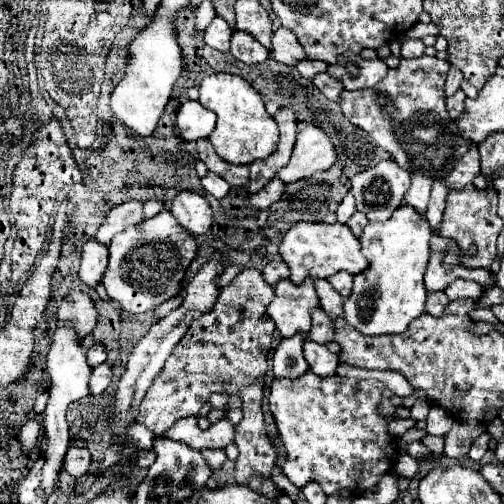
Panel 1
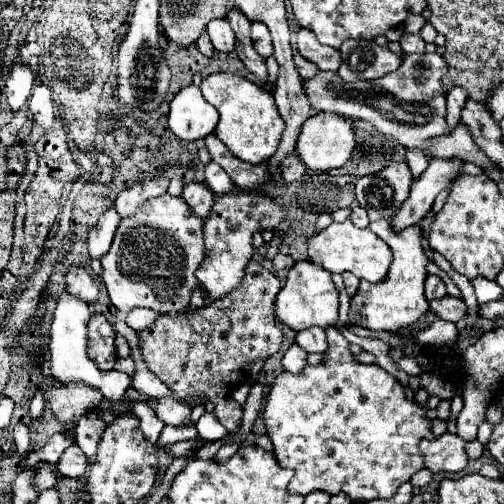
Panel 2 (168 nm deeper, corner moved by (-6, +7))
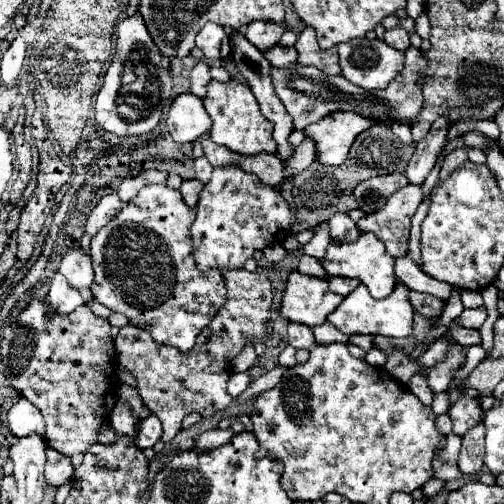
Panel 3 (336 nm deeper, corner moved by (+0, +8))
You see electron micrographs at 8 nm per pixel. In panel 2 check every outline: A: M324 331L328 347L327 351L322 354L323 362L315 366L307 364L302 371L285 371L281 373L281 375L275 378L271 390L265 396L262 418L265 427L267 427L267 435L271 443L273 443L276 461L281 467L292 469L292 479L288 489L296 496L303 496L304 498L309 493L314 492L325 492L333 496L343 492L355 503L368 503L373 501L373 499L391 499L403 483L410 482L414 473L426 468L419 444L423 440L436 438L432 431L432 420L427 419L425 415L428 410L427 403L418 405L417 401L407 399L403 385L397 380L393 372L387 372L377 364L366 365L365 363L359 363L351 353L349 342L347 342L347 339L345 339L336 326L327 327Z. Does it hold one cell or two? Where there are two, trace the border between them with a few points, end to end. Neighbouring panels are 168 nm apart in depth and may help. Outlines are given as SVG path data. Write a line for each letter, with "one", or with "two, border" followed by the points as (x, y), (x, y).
A: one

